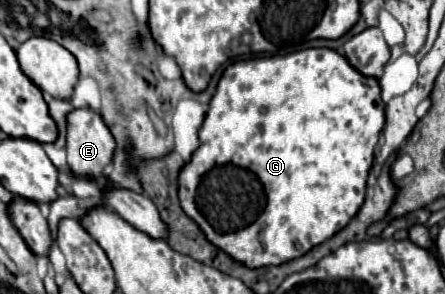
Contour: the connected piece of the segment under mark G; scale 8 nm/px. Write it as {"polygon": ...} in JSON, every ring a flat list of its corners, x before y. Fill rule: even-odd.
{"polygon":[[308,48,300,52,292,52,286,56,268,56,268,58,250,58,238,60,230,64,218,82,216,94,210,100,204,124,198,132,200,146,192,154,192,158,180,168,178,174,178,198,180,206,190,220,202,230,206,240,216,248,224,250,236,262,248,268,262,266,280,266,290,260,296,260,310,252,314,246,326,242,334,234,338,234,360,210,366,192,366,178,374,162,374,150,380,138,380,130,384,126,384,102,380,98,380,86,376,78,362,76,358,70,350,66,350,62,330,48]]}

